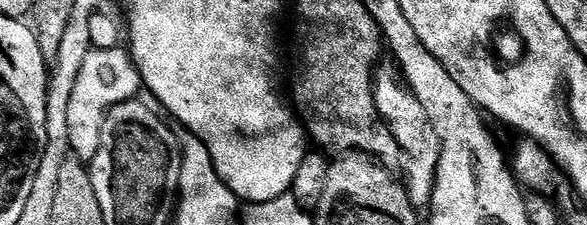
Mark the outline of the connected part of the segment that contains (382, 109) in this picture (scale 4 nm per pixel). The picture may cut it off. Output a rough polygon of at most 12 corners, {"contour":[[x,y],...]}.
{"contour":[[381,66],[373,101],[402,150],[414,208],[428,209],[441,143],[401,72]]}

